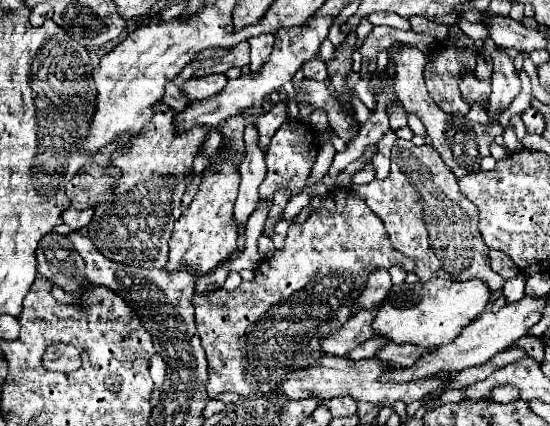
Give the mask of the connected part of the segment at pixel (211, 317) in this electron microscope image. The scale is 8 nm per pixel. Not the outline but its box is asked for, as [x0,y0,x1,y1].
[192,188,414,398]

